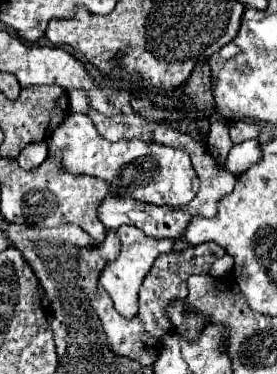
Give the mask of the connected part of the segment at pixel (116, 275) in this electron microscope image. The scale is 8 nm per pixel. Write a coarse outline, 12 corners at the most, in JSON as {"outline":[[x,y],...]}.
{"outline":[[120,227],[120,255],[104,267],[100,287],[120,315],[138,313],[138,291],[174,239]]}

